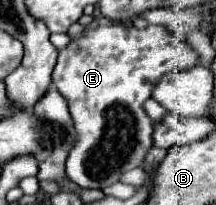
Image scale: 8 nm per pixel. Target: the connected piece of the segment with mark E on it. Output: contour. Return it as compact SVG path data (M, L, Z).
M112 23L112 25L104 25L104 27L86 27L86 29L80 33L80 37L70 39L70 45L58 53L58 63L56 63L54 73L52 73L52 85L68 99L70 117L72 117L74 127L76 127L76 139L74 139L74 145L72 145L72 149L70 149L70 153L68 153L68 159L66 159L66 175L68 175L68 179L74 181L74 183L78 183L78 185L84 187L84 189L104 189L104 187L116 183L122 173L126 173L126 171L130 171L130 169L134 169L134 167L140 167L142 161L144 161L144 155L146 155L148 149L152 147L152 119L144 113L142 103L152 95L154 85L158 83L158 79L160 79L164 73L170 73L170 71L174 71L174 69L188 69L188 67L196 65L196 61L198 61L198 53L196 53L190 45L186 45L186 43L180 41L176 35L172 35L172 31L168 31L168 29L164 29L164 27L158 27L158 25L148 25L146 29L136 29L136 27L132 27L132 25L120 25L120 23L118 23L118 25Z

